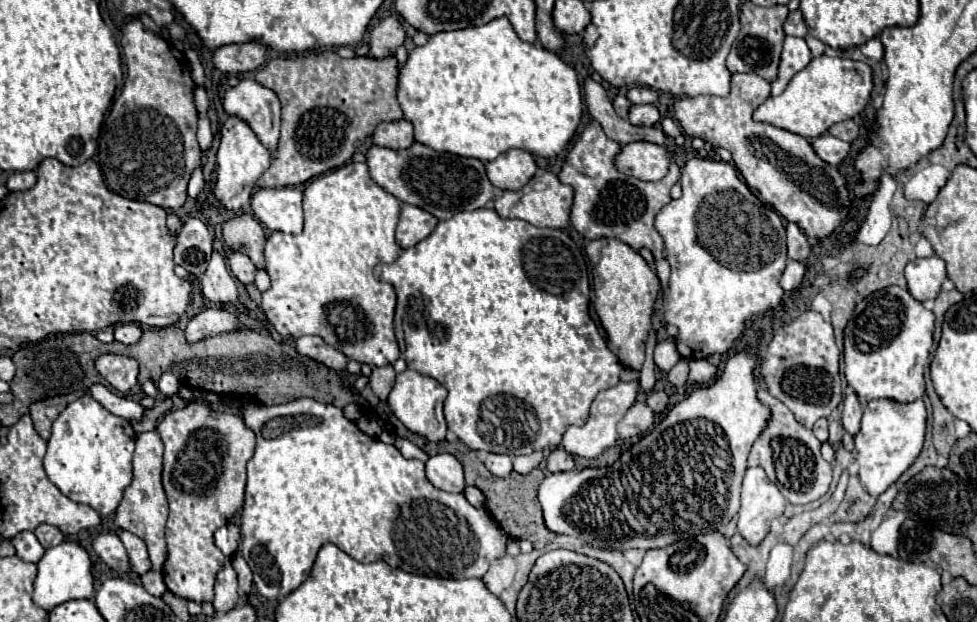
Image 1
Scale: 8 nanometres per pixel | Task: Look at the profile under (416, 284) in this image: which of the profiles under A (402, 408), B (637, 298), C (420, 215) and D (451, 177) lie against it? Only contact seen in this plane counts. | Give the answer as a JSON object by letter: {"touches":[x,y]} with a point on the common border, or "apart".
{"A":{"touches":[440,384]},"B":{"touches":[590,274]},"C":{"touches":[423,238]},"D":{"touches":[460,211]}}

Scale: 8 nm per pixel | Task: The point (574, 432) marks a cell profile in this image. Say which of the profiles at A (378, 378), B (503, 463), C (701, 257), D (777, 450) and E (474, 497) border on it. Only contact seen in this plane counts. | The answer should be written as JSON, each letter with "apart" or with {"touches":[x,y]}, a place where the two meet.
{"A":"apart","B":"apart","C":"apart","D":"apart","E":"apart"}

